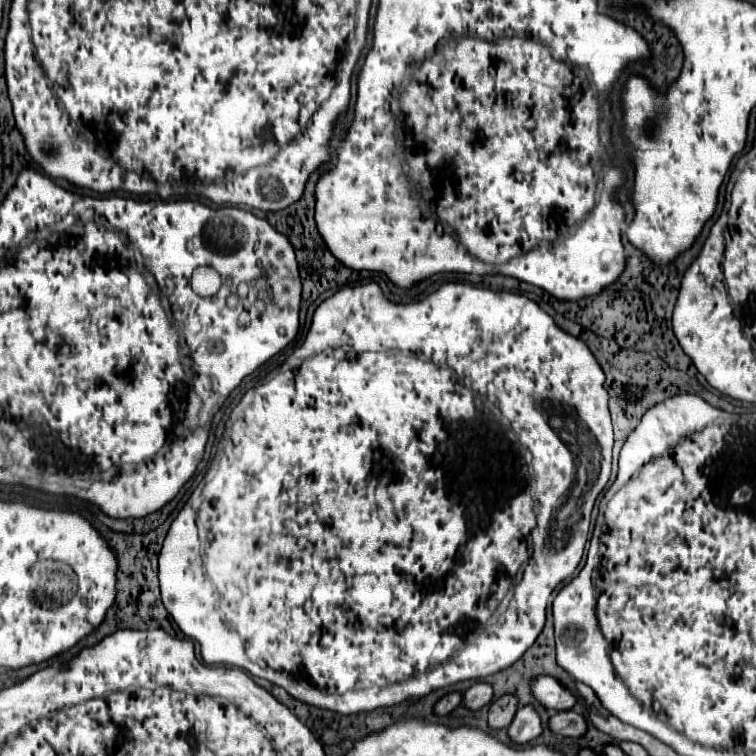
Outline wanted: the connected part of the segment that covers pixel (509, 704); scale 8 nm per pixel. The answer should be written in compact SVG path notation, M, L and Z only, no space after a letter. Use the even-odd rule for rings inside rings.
M505 694L505 696L497 698L489 710L489 726L493 730L509 726L517 708L519 708L519 698L515 694Z

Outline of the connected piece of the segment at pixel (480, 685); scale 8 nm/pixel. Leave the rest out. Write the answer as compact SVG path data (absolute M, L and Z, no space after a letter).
M477 682L463 694L463 704L471 710L477 710L477 708L489 704L491 698L493 698L493 686L487 682Z

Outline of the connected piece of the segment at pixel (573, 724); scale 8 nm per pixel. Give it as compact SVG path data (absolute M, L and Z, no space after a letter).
M565 710L565 712L557 712L555 716L551 716L549 726L555 734L561 736L569 736L569 738L579 738L587 732L587 720L583 714L577 714L573 710Z

